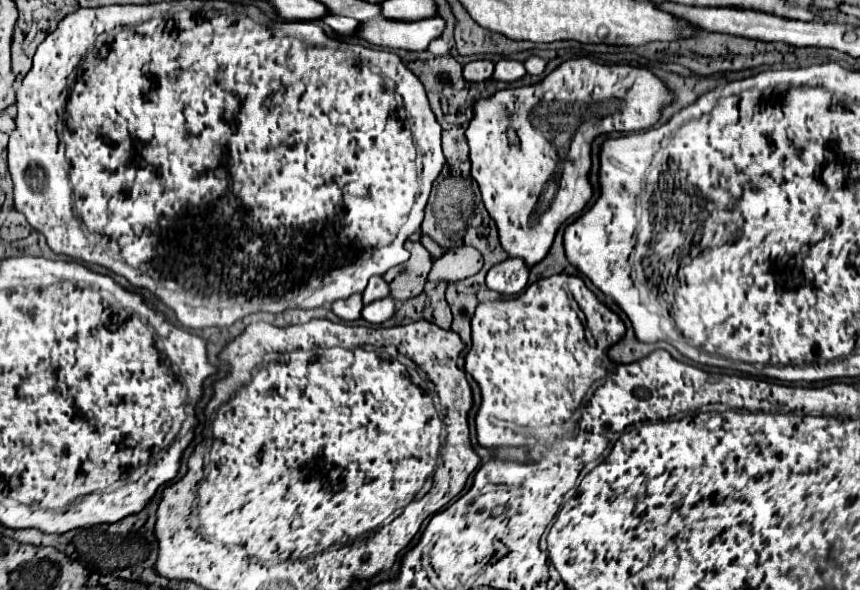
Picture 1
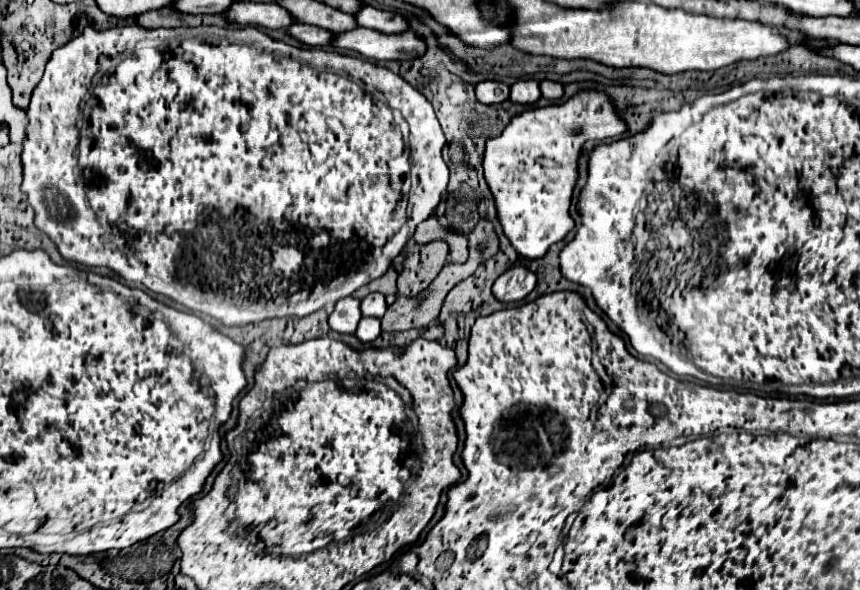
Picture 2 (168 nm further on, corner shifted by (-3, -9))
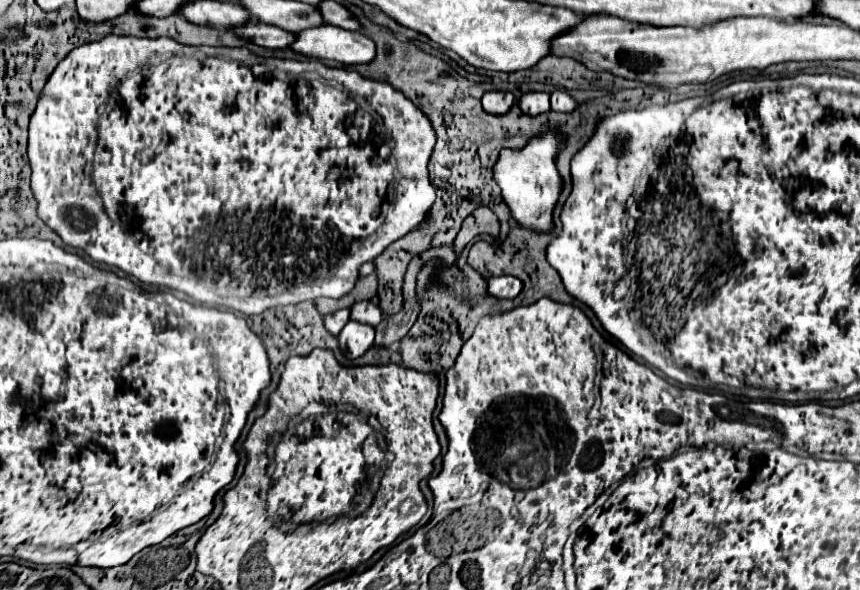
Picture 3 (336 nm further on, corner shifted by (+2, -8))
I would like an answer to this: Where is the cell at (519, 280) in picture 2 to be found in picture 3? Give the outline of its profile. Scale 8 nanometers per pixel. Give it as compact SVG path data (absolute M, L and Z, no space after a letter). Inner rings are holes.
M498 276L486 280L486 292L494 298L516 298L522 290L522 282L514 276Z

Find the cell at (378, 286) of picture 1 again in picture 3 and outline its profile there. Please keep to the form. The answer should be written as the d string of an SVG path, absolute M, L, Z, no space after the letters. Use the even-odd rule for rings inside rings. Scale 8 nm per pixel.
M364 300L364 302L358 302L350 308L350 320L356 320L356 322L368 324L368 326L378 326L382 320L382 312L376 304Z

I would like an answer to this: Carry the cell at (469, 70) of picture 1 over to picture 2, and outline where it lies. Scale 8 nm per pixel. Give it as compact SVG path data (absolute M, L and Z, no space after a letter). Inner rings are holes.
M481 81L475 85L475 95L481 103L495 105L509 99L509 87L499 81Z

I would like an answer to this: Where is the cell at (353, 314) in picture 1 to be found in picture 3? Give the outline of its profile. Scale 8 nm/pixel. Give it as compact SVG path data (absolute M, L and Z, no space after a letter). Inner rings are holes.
M338 310L334 314L324 316L324 326L332 336L338 336L348 320L350 320L350 310Z

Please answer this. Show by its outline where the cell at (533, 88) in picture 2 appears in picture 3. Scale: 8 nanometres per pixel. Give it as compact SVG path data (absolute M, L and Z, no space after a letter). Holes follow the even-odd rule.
M530 92L520 98L520 108L528 116L538 116L544 112L550 112L550 94L546 92Z

